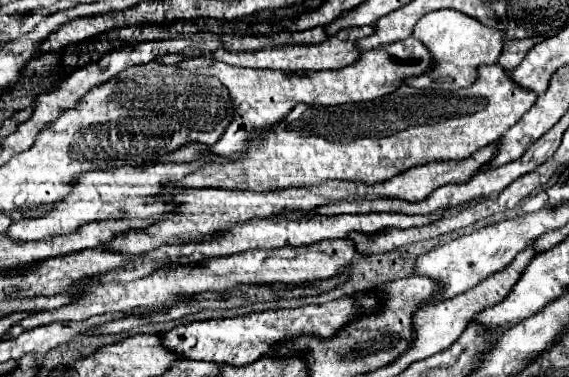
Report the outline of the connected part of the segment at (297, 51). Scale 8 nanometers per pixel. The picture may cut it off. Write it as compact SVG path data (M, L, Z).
M355 26L355 28L345 28L339 30L335 36L331 36L329 40L321 42L319 46L287 46L287 48L271 48L271 50L259 50L257 54L233 54L227 50L217 50L215 52L215 60L221 60L225 64L231 66L243 66L243 68L271 68L271 70L291 70L291 72L299 72L299 70L333 70L333 68L341 68L341 66L349 66L357 60L359 50L355 48L355 40L373 34L373 26Z

